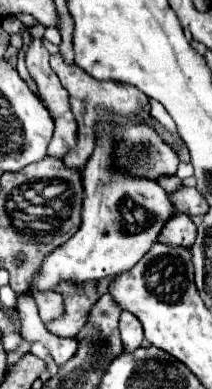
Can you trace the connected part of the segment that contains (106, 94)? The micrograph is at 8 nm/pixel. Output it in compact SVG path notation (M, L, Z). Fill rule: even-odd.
M60 54L50 56L50 68L56 72L62 86L68 90L72 114L78 124L78 132L76 132L78 144L62 158L62 162L68 168L74 168L76 172L82 174L82 170L84 170L86 162L90 160L94 146L96 146L98 122L110 122L112 126L116 126L116 130L114 130L116 144L114 144L114 156L112 156L116 170L126 172L130 176L148 178L148 180L158 180L162 176L176 174L180 160L178 160L176 152L172 150L172 146L166 144L154 132L154 128L150 128L150 124L148 124L150 102L138 88L134 88L130 84L122 84L122 82L98 82L98 80L90 78L86 72L82 72L76 64L66 66Z

